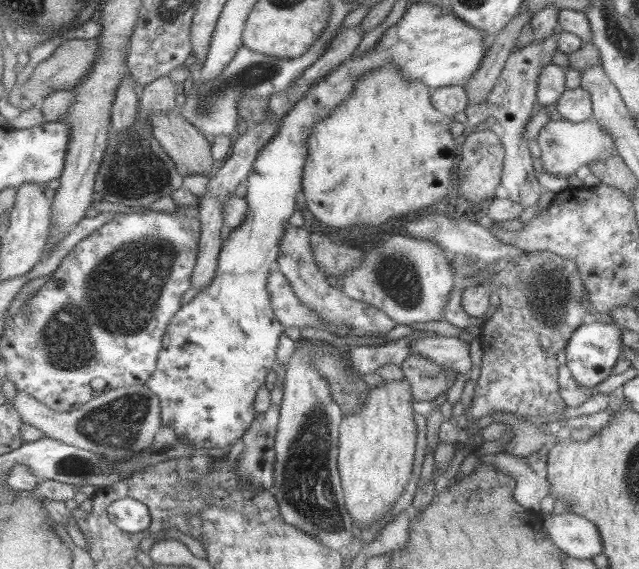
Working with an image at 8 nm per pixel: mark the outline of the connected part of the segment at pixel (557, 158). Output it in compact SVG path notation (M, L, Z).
M593 118L584 122L550 119L539 128L536 144L540 149L539 158L542 161L543 171L561 178L571 174L581 175L590 161L617 154L609 134L602 130Z

